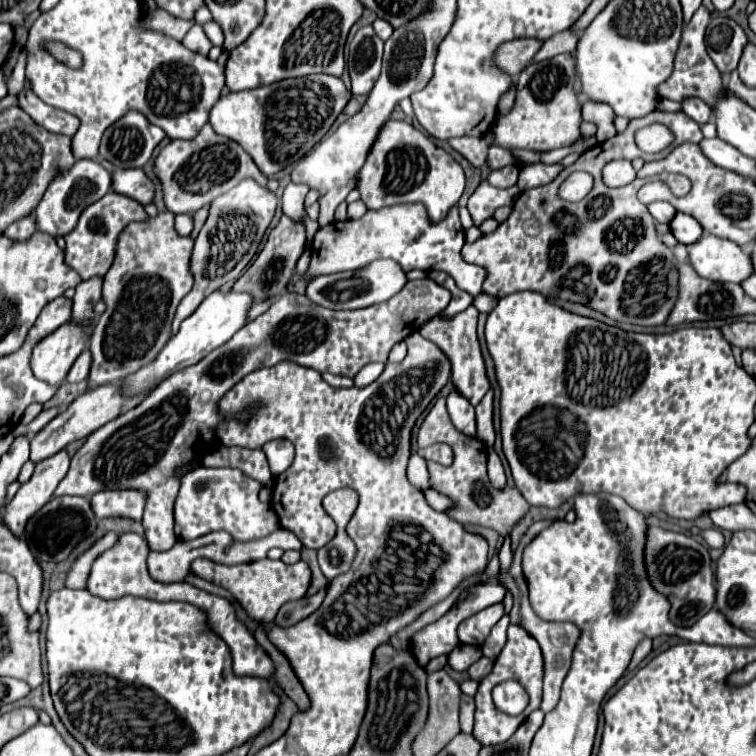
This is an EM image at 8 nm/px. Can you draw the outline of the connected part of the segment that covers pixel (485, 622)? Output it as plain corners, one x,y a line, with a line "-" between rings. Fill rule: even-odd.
499,602
499,604
493,604
481,612
477,612
475,616
471,616
469,620
465,620
461,626
459,626
459,640
463,644
473,644
473,646
481,646
491,628
499,622
499,618
505,614
505,606

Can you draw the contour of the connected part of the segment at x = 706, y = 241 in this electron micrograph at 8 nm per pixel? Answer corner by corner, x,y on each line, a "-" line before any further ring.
705,234
689,246
689,262
695,272
713,282
737,282
747,280
753,274
751,256
737,244

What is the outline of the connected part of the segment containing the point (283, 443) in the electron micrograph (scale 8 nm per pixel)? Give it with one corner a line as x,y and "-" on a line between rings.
277,438
277,440
271,440
263,446
265,454
267,454
267,460
269,460
269,468
273,472
273,476
285,472
291,462
293,462
295,456
295,448
293,444
285,438

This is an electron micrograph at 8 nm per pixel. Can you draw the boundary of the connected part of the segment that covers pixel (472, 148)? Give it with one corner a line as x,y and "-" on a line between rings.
459,136
449,140
449,144
461,154
465,156
473,166
483,166
485,158
487,158
487,148
489,144
485,142
485,138
475,138
475,136

